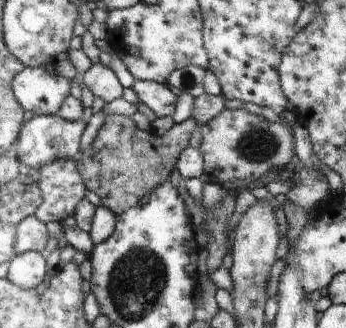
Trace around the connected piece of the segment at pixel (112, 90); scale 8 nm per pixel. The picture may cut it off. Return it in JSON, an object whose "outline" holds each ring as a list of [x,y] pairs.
{"outline":[[[96,63],[88,73],[84,73],[84,83],[88,85],[94,97],[102,97],[106,103],[122,97],[122,91],[124,91],[114,71],[102,63]]]}

